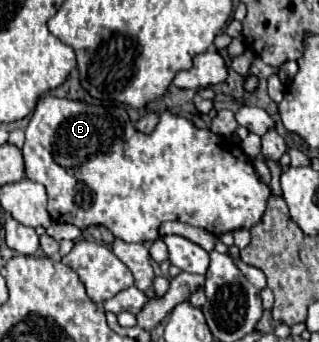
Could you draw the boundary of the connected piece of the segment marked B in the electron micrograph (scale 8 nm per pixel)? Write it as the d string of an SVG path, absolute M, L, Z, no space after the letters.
M42 97L26 127L22 155L26 177L46 187L48 213L56 223L70 223L80 231L86 231L92 225L102 225L126 243L158 239L158 227L164 221L182 221L206 229L212 235L230 233L242 227L250 229L264 215L270 197L270 187L260 181L252 161L236 143L214 135L210 129L198 129L188 119L170 111L160 115L156 129L150 135L142 135L134 129L122 105L106 107L104 123L104 107Z

